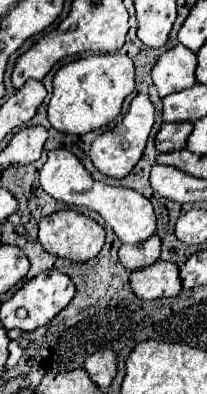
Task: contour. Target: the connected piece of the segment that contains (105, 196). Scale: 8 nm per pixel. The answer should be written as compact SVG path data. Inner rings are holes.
M66 149L48 151L48 161L44 163L44 167L40 171L40 185L50 197L54 197L62 203L80 205L80 207L88 207L88 209L96 211L112 227L112 231L116 233L116 237L122 243L132 243L132 245L142 243L156 231L154 207L144 195L140 195L132 189L110 187L100 181L94 181L92 175L86 171L86 167L80 163L80 159Z

